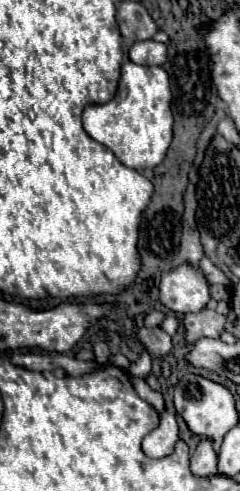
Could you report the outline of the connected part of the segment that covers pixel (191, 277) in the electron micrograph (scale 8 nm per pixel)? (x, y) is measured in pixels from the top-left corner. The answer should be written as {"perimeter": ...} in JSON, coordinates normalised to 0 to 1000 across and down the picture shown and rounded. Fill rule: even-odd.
{"perimeter":[[[754,540],[671,564],[663,613],[738,642],[821,637],[871,613],[871,580],[829,548]]]}

